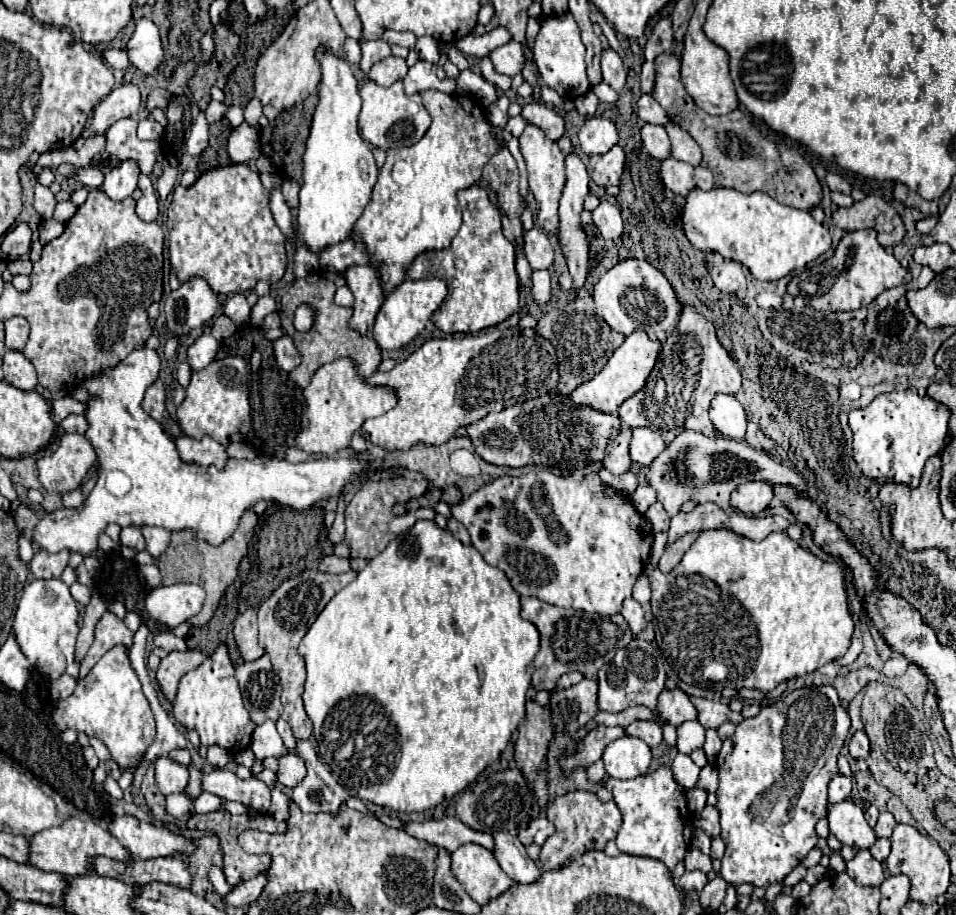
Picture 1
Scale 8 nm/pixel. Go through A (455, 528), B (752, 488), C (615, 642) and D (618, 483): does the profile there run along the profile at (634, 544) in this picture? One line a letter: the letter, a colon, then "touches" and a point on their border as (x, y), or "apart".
A: touches (464, 527)
B: apart
C: touches (568, 607)
D: touches (610, 486)

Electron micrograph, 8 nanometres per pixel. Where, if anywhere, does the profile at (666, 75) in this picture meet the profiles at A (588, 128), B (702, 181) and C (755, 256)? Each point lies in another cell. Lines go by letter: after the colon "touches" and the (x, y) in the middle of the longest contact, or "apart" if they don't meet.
A: apart
B: touches (711, 172)
C: touches (764, 193)

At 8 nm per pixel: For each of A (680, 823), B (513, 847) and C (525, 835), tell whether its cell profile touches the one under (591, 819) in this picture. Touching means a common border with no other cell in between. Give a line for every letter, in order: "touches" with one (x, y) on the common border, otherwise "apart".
A: touches (622, 817)
B: touches (538, 866)
C: touches (550, 823)

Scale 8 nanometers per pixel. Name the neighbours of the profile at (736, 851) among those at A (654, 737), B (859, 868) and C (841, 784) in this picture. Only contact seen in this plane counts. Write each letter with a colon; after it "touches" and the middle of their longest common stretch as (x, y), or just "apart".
A: apart
B: apart
C: touches (827, 786)

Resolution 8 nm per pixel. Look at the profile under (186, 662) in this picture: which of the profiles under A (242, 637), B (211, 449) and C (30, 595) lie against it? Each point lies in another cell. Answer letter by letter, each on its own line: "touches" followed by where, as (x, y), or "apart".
A: apart
B: apart
C: apart

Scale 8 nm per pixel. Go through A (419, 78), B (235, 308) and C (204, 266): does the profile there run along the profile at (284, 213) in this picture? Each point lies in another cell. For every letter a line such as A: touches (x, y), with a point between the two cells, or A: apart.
A: apart
B: apart
C: touches (274, 219)

